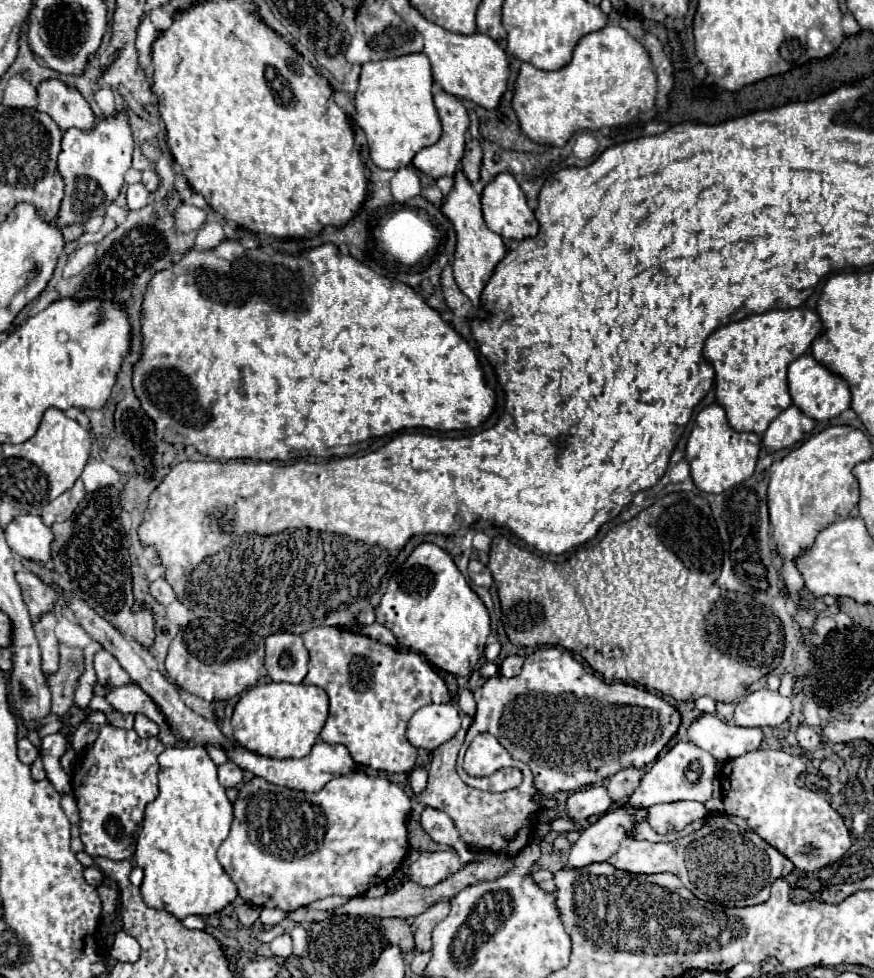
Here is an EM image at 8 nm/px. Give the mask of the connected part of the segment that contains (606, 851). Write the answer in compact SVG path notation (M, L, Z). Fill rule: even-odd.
M628 804L608 810L604 816L600 816L594 824L590 824L590 826L580 834L580 838L576 840L576 844L572 844L570 856L568 856L566 864L564 864L564 870L582 868L582 866L594 864L594 862L606 862L606 860L616 852L616 848L620 848L620 842L622 842L624 838L632 836L634 826L636 826L638 822L644 822L646 818L648 818L646 808L630 808Z

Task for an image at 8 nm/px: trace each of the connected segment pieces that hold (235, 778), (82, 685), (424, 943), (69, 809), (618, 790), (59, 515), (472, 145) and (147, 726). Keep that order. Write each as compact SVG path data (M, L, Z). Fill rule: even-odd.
M226 762L226 764L218 766L218 780L224 788L236 786L242 782L242 768L236 766L234 762Z
M90 644L90 646L86 646L84 648L84 660L86 660L86 672L82 674L82 678L80 678L80 682L78 682L78 688L76 688L76 706L80 706L80 708L86 708L86 698L92 698L94 696L94 692L92 692L92 688L94 688L94 684L96 684L96 672L94 672L94 668L92 668L92 656L94 656L94 652L96 650L92 650L94 648L94 644Z
M440 902L440 904L434 904L432 908L428 908L424 914L416 916L414 922L412 922L412 934L414 934L414 940L416 940L416 950L420 952L428 952L432 942L430 942L430 936L432 936L432 930L438 922L442 922L450 912L450 904L448 902Z
M64 794L62 796L62 808L64 808L64 812L66 812L66 816L70 818L71 824L71 849L74 853L77 853L78 850L78 842L80 839L79 832L79 824L80 824L80 816L78 811L77 802L74 796L70 796L70 794Z
M624 768L624 770L616 772L608 780L608 786L606 786L608 796L612 800L626 800L638 786L640 778L642 778L642 770L638 770L638 768Z
M76 480L76 484L70 490L66 490L64 494L60 494L56 500L52 500L50 504L46 504L42 508L42 514L40 514L42 522L48 526L54 522L64 522L66 518L72 516L72 512L76 510L76 506L84 498L84 494L86 492L84 492L82 480Z
M470 140L466 144L466 152L464 152L464 158L460 162L460 168L462 168L462 172L468 176L468 180L472 184L476 184L480 180L480 166L482 166L480 142L478 140Z
M136 714L136 718L134 718L134 730L138 732L140 738L158 736L158 732L160 732L160 728L152 720L148 720L144 714Z

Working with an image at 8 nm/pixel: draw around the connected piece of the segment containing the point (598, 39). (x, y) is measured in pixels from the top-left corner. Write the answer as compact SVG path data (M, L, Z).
M612 10L608 14L608 24L602 30L590 32L576 42L572 60L560 70L540 70L528 62L522 62L518 78L514 82L512 108L518 116L520 130L534 142L548 146L564 146L578 130L600 130L604 126L628 124L642 110L654 108L656 98L656 76L652 72L652 62L644 46L632 38L624 28L618 26L622 14Z

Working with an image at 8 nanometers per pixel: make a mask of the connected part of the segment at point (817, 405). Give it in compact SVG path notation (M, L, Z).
M804 354L796 358L788 366L788 390L792 396L792 402L812 420L830 420L842 414L846 408L850 408L850 390L846 382L840 376L834 376L826 366L818 364L810 354Z

